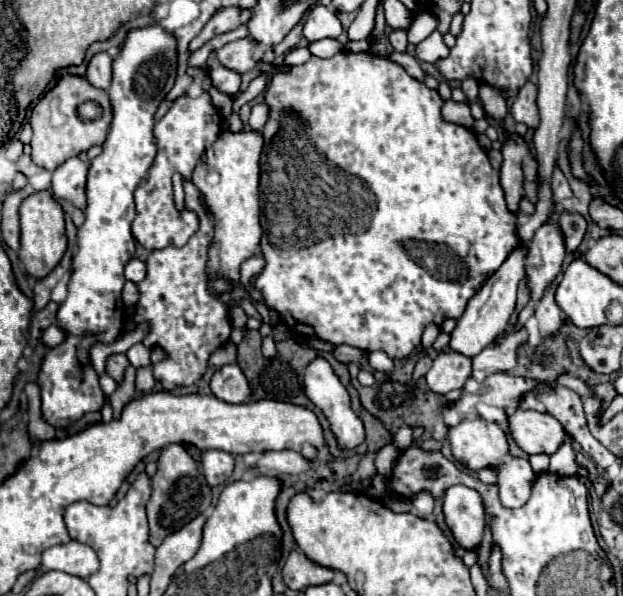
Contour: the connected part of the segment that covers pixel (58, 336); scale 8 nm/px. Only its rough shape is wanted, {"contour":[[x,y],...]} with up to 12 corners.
{"contour":[[52,326],[44,332],[46,346],[58,346],[64,342],[64,330]]}

